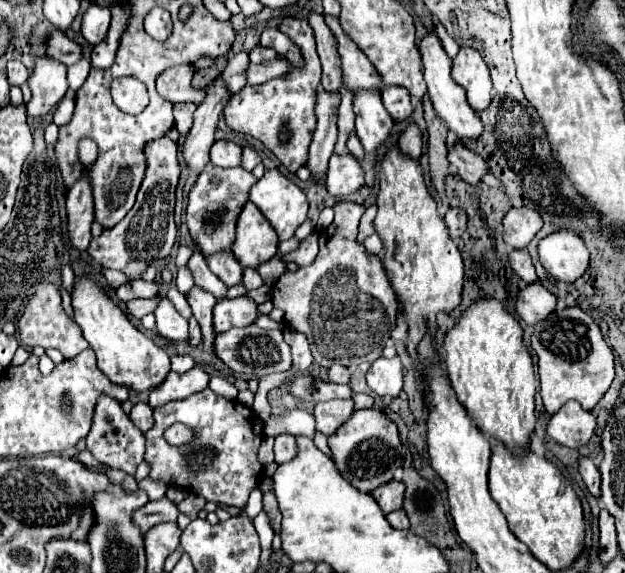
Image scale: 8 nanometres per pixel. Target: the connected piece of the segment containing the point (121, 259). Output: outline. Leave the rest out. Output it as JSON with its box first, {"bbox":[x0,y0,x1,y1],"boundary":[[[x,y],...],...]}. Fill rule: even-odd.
{"bbox":[87,136,179,282],"boundary":[[[163,136],[153,142],[147,142],[143,148],[143,154],[145,154],[147,170],[145,170],[145,178],[139,188],[135,206],[117,226],[103,230],[103,234],[95,238],[87,248],[87,254],[97,264],[101,264],[103,268],[121,270],[129,282],[141,280],[141,274],[147,270],[147,266],[157,258],[169,256],[175,244],[173,206],[175,206],[175,188],[179,180],[177,146],[171,138]]]}

